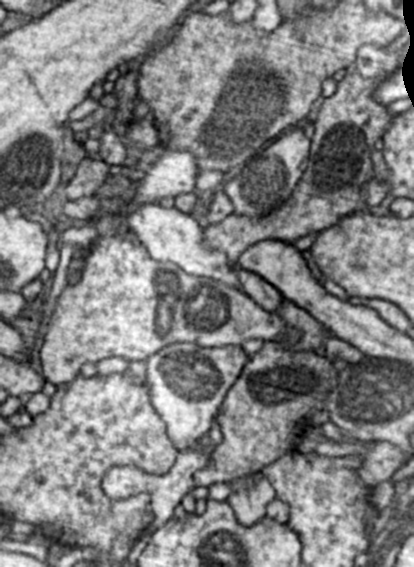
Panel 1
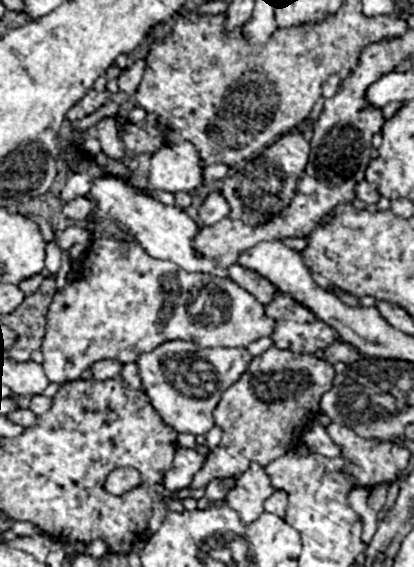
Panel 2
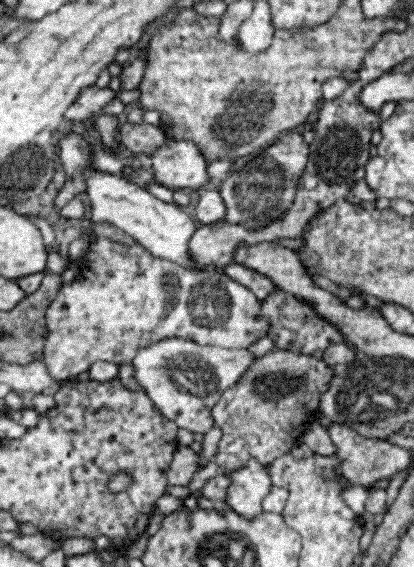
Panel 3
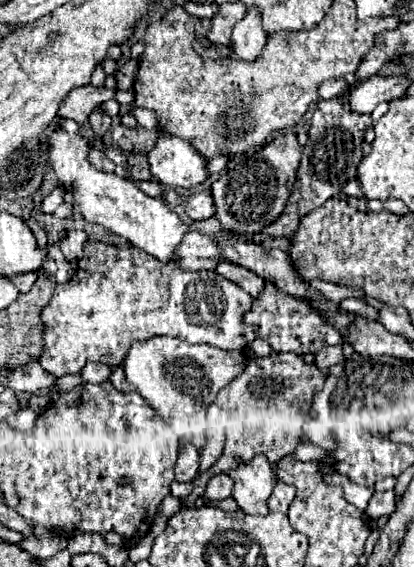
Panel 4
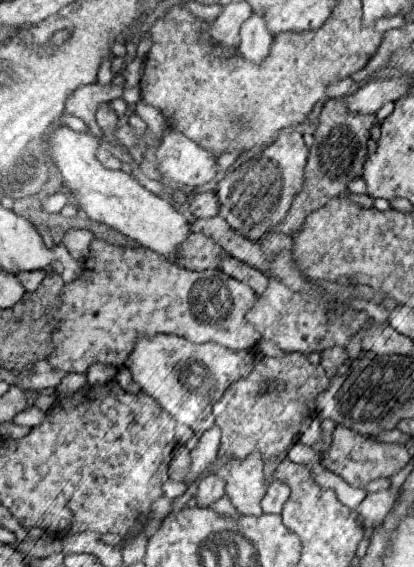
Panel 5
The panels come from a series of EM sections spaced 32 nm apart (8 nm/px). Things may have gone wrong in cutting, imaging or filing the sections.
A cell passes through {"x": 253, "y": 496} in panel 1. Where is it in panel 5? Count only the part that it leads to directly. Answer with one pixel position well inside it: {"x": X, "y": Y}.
{"x": 244, "y": 478}

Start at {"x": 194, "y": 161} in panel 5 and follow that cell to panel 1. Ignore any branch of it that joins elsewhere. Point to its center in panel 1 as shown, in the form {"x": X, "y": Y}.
{"x": 175, "y": 173}

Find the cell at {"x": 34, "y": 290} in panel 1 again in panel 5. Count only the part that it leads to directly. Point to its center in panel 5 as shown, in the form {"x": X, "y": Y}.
{"x": 31, "y": 279}

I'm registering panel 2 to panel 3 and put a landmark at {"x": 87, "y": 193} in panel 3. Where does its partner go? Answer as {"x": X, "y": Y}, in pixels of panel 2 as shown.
{"x": 87, "y": 193}

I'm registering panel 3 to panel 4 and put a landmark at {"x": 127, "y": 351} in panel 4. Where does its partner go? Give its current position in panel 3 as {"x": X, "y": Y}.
{"x": 133, "y": 350}

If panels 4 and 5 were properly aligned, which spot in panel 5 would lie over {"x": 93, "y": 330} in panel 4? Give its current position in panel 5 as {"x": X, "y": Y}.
{"x": 99, "y": 329}

